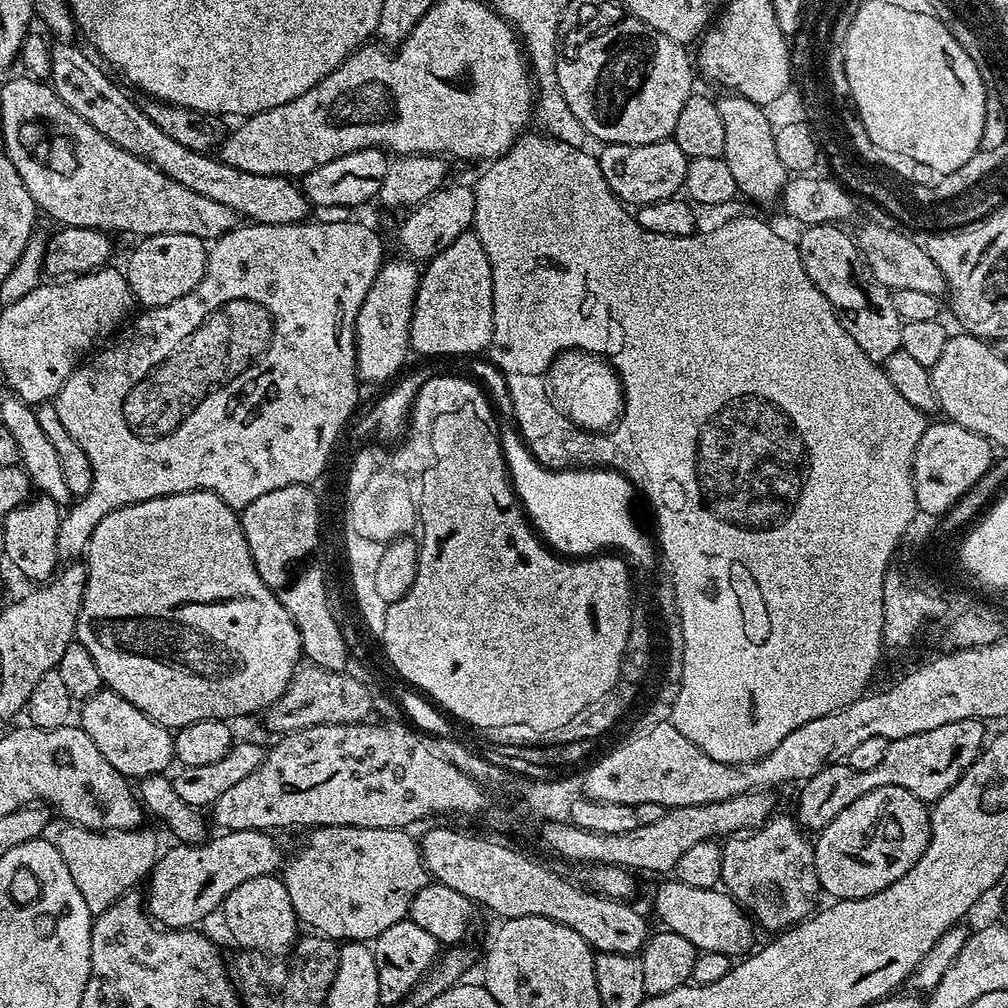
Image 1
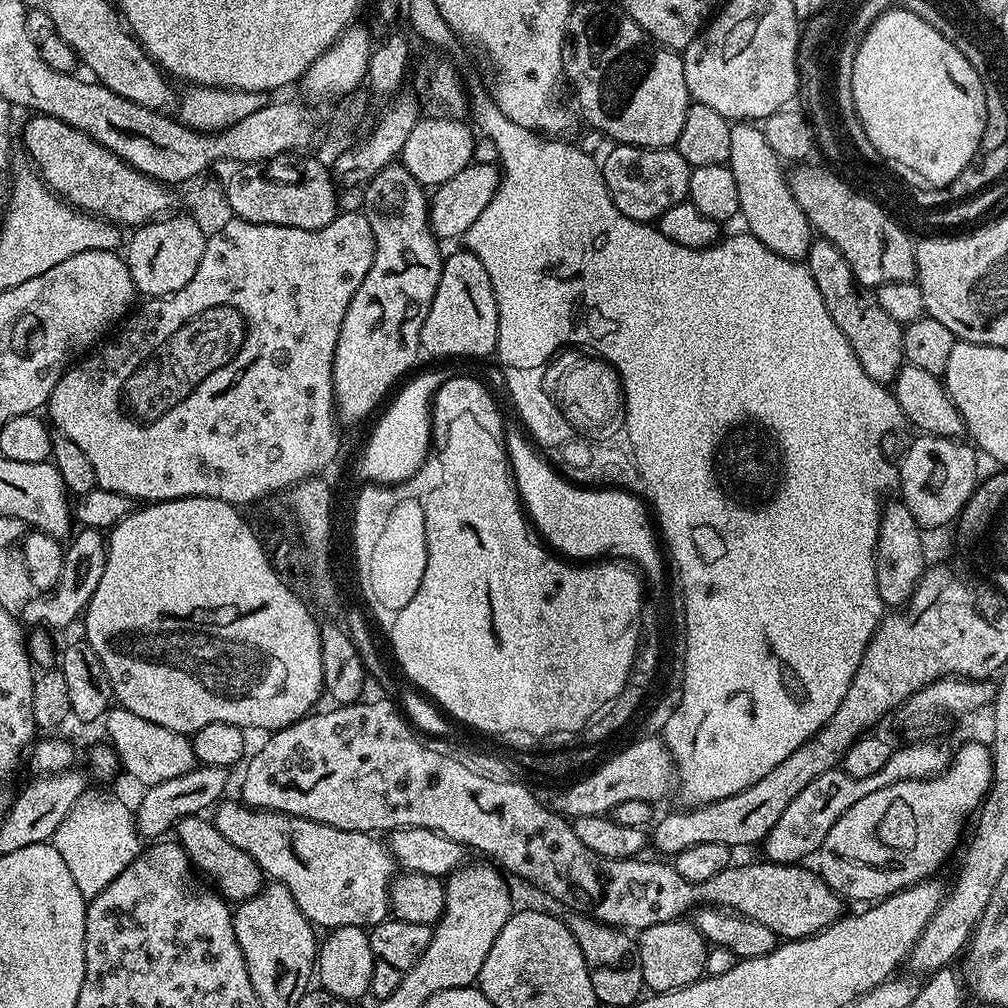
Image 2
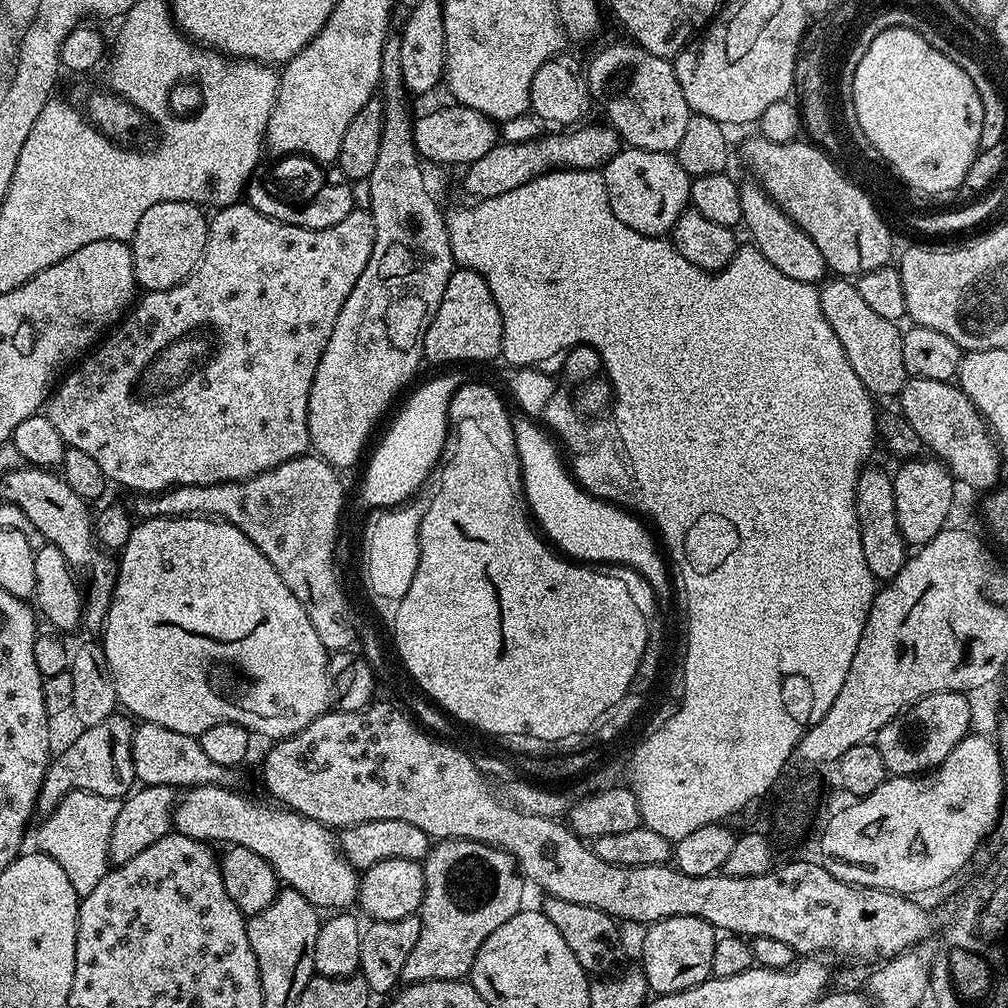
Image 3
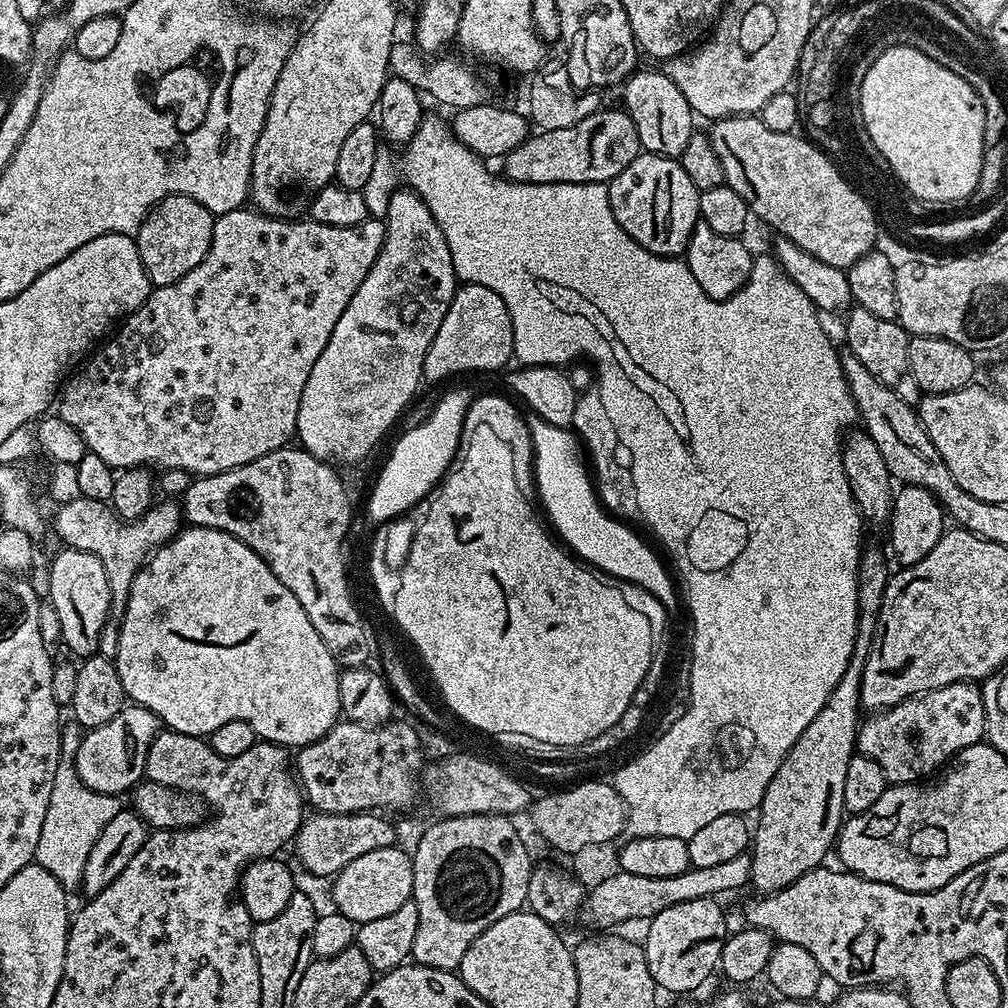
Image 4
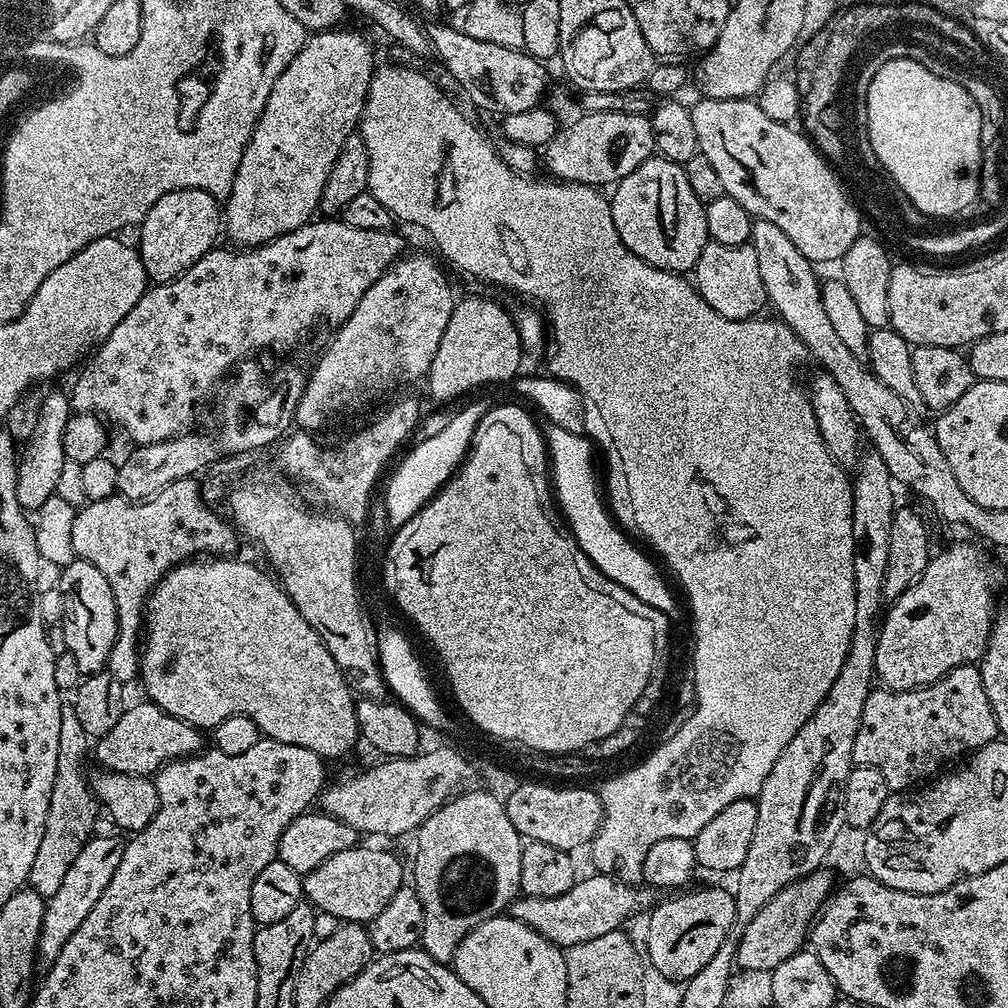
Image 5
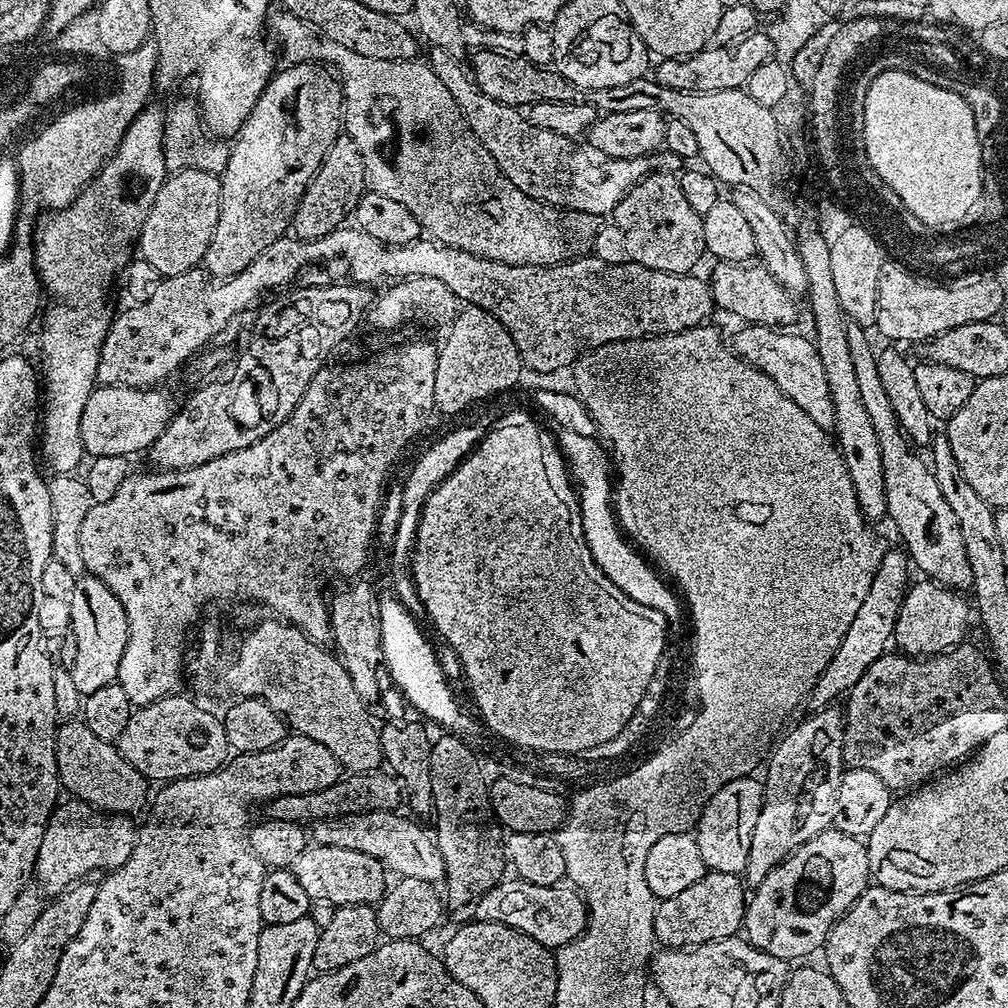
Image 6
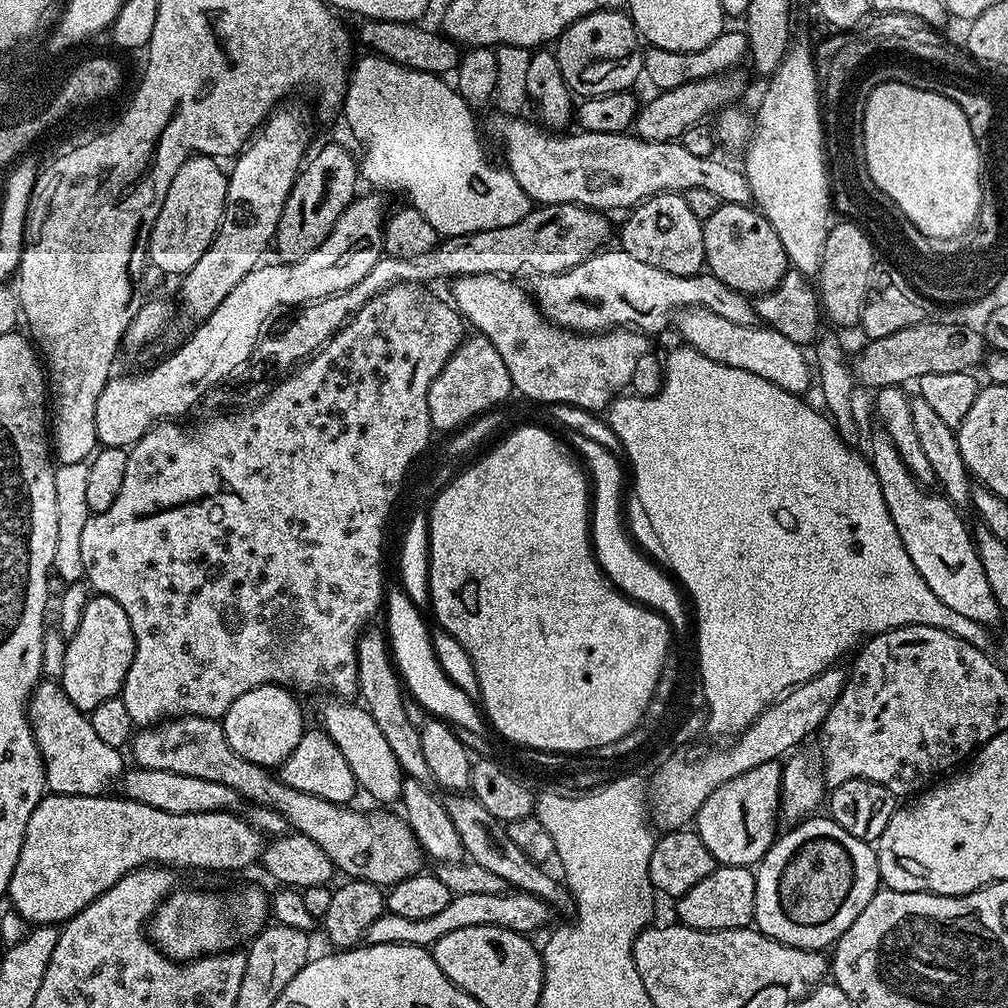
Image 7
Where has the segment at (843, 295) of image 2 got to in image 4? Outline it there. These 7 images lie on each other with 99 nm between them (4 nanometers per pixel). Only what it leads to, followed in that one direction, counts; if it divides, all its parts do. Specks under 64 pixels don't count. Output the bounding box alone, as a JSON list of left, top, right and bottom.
[844,306,922,406]

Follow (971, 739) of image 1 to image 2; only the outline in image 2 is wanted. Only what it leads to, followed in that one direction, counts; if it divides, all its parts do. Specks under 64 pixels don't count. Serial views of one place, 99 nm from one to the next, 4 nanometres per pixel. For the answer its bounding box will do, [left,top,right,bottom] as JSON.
[762,740,950,864]

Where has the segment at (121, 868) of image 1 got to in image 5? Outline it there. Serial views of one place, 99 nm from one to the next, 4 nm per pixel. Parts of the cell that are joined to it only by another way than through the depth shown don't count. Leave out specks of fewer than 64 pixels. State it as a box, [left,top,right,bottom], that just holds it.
[27,703,98,898]

